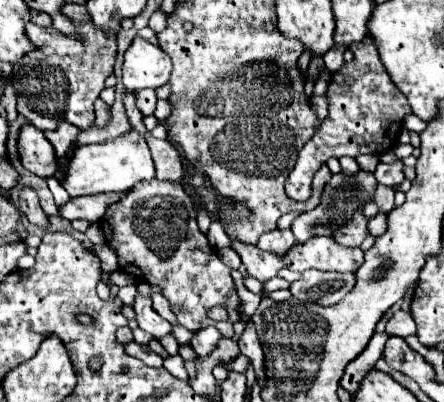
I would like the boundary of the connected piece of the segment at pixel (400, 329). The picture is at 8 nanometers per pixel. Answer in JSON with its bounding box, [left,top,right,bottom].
[384,310,416,338]

